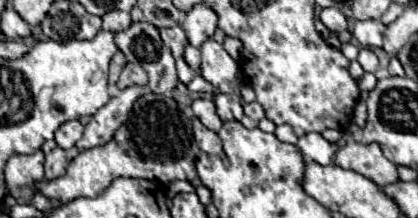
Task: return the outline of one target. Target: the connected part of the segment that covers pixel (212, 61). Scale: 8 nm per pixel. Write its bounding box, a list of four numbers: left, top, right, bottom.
[200,39,240,95]

